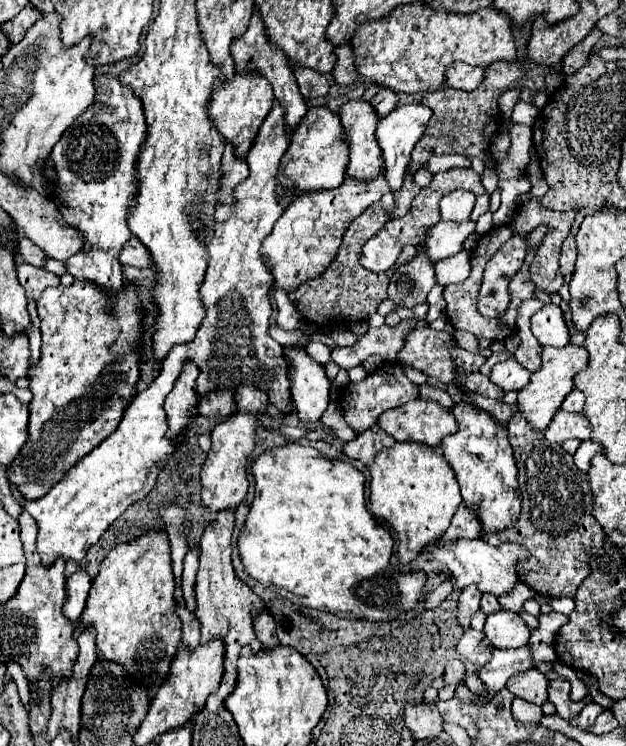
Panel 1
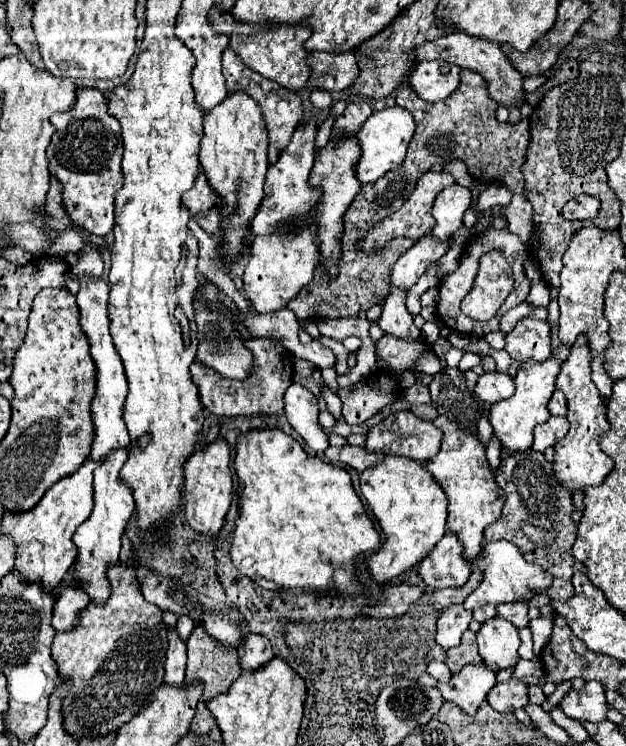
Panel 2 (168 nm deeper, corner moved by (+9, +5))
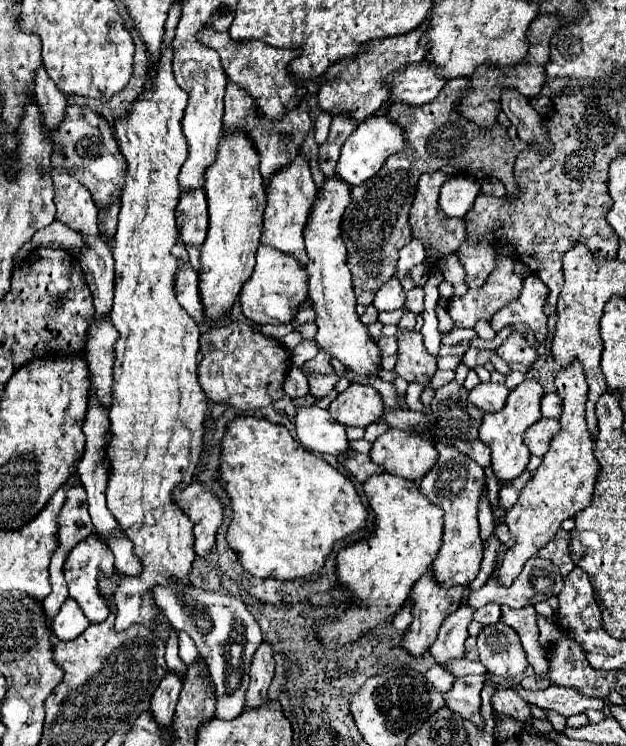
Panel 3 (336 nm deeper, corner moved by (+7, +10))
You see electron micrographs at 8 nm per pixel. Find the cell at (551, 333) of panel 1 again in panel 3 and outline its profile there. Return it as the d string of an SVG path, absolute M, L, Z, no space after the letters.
M512 332L498 348L496 354L502 356L506 362L510 364L524 364L528 368L532 368L538 360L538 352L536 348L526 340L526 336L522 332Z

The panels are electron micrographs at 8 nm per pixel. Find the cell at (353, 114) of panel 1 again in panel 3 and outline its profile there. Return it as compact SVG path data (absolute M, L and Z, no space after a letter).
M332 176L324 180L324 186L318 190L316 200L310 208L310 218L304 228L306 252L308 252L308 296L314 302L316 310L316 342L322 350L338 358L346 368L354 370L360 376L376 374L380 368L380 352L374 340L370 340L366 326L358 320L354 310L356 298L352 292L352 274L346 264L346 246L340 234L340 222L346 206L352 200L352 186L344 182L340 176Z

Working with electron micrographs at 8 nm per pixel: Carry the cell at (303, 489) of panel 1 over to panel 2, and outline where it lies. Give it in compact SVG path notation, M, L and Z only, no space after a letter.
M250 429L246 433L242 433L238 437L238 443L236 443L236 457L234 457L234 471L238 475L238 481L240 481L240 517L236 519L236 529L234 529L234 539L230 543L230 557L232 557L232 563L234 567L244 573L246 577L250 577L254 583L258 581L264 581L264 583L272 583L276 585L278 589L304 589L304 591L310 591L310 593L328 593L328 591L340 591L340 593L352 593L352 595L358 595L364 591L364 587L356 581L354 577L354 567L352 567L352 561L364 553L364 551L372 551L372 549L378 549L380 545L380 535L376 533L374 529L374 523L372 519L368 517L362 501L358 499L354 487L352 487L352 481L350 481L350 475L346 469L342 467L334 467L330 463L324 463L320 461L318 457L308 457L306 451L300 447L300 443L296 439L292 439L290 435L282 433L280 429Z

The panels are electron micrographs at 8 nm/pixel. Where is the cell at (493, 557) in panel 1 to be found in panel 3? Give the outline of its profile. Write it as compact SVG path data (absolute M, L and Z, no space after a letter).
M501 548L497 553L494 570L492 574L490 574L490 578L486 580L486 584L484 584L482 588L470 592L468 604L470 604L472 608L480 608L480 606L484 606L484 604L488 604L488 602L496 602L496 604L500 604L500 606L506 604L506 606L510 606L510 608L524 608L524 606L528 606L528 604L536 604L536 602L540 602L540 600L546 600L546 598L550 598L550 596L558 596L558 594L560 594L560 590L562 590L562 576L560 576L558 568L556 568L550 560L544 560L544 558L538 558L538 556L536 556L536 558L530 558L530 560L524 564L522 574L520 574L510 586L504 586L504 584L492 580L492 578L498 578L496 572L504 556L505 549Z

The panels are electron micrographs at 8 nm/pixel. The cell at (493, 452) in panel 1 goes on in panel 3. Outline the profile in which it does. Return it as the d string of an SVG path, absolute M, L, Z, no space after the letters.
M436 428L440 438L436 440L436 448L440 452L440 458L430 468L430 472L424 474L420 480L422 492L430 498L430 502L442 506L444 510L444 538L442 548L432 564L436 580L440 580L442 586L466 586L474 580L474 576L480 570L482 560L482 540L478 534L478 502L486 488L486 474L484 470L466 454L458 452L452 444L448 444L448 438L442 428Z

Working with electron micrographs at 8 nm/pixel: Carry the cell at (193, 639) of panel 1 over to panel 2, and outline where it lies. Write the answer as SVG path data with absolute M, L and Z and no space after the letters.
M168 629L168 653L164 663L164 683L178 687L184 683L184 671L186 671L186 645L180 641L176 629Z

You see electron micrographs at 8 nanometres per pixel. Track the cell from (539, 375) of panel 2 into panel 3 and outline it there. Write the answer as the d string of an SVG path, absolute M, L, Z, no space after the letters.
M528 378L524 380L520 386L516 386L512 390L512 394L506 400L506 406L498 412L488 412L484 414L478 438L482 442L486 442L492 448L492 468L496 472L496 476L506 482L512 480L516 476L520 476L526 468L526 464L530 462L530 448L524 444L524 432L542 418L540 412L540 402L544 396L544 388L540 384L540 380L536 378Z

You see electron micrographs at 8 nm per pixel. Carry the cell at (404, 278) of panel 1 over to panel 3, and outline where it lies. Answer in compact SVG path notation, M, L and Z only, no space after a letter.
M398 330L398 362L396 362L396 374L408 382L422 382L424 386L438 370L438 358L428 354L422 334L412 330Z

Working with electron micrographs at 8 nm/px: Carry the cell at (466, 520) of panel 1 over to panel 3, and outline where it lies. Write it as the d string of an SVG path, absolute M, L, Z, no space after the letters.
M428 570L420 580L418 580L418 584L414 584L414 588L412 588L412 596L414 596L414 610L412 610L412 614L414 614L414 620L412 620L412 624L410 624L410 628L408 628L408 632L406 632L406 636L404 636L404 648L410 652L410 654L414 654L414 656L420 656L420 654L424 654L424 650L428 650L430 648L430 644L436 640L436 636L438 636L438 628L442 626L442 620L450 614L450 612L454 612L458 606L460 606L460 602L462 602L462 592L464 592L464 586L452 586L452 588L444 588L436 578L434 578L434 572L432 570Z

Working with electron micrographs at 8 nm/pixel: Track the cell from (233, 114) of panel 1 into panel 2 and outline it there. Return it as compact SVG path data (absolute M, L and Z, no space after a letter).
M246 93L228 95L220 105L204 115L204 131L200 141L200 169L206 175L212 191L220 199L220 215L222 215L222 239L220 239L220 257L228 261L228 265L242 255L248 237L252 217L264 199L264 177L268 169L266 161L268 149L268 133L266 123L262 119L260 105L248 97Z

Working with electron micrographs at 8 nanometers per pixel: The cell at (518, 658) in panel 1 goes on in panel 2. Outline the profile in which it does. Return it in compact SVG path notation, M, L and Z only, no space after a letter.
M466 665L448 683L440 683L438 689L446 701L456 703L468 715L474 715L494 685L496 673L486 665Z

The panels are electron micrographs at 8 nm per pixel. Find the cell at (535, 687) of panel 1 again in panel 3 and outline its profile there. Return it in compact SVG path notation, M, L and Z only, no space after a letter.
M514 688L496 690L492 696L492 706L496 712L502 712L506 716L512 716L516 720L530 720L530 706Z

